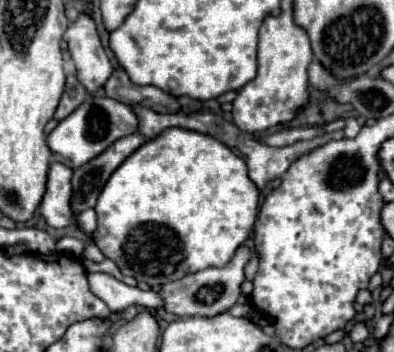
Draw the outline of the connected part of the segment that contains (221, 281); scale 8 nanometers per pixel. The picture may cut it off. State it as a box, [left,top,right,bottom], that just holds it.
[161,246,251,316]

